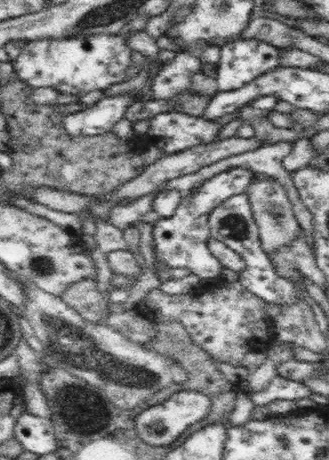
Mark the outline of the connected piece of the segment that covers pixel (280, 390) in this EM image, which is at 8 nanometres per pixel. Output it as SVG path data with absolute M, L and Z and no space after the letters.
M275 375L265 390L261 392L249 393L252 402L257 406L267 406L274 400L297 400L299 398L309 398L311 389L303 382L286 379L280 375Z

